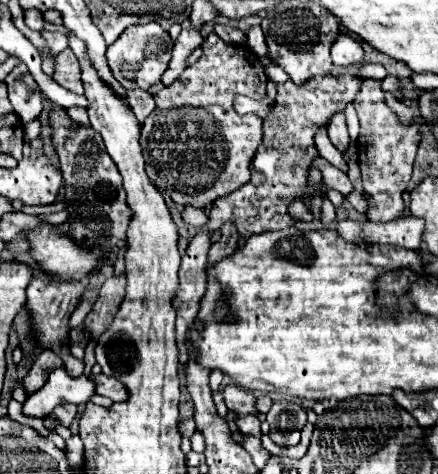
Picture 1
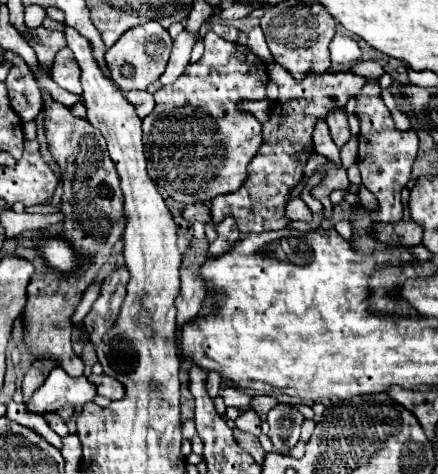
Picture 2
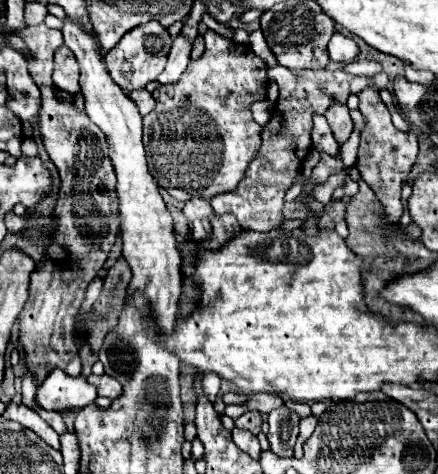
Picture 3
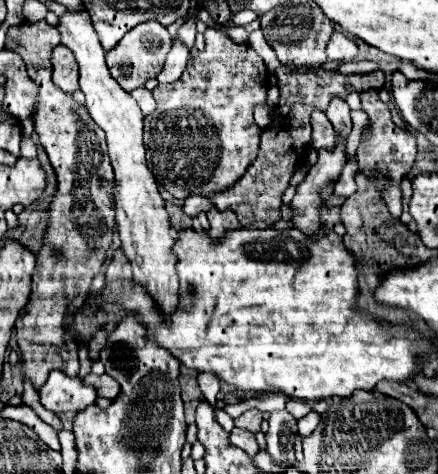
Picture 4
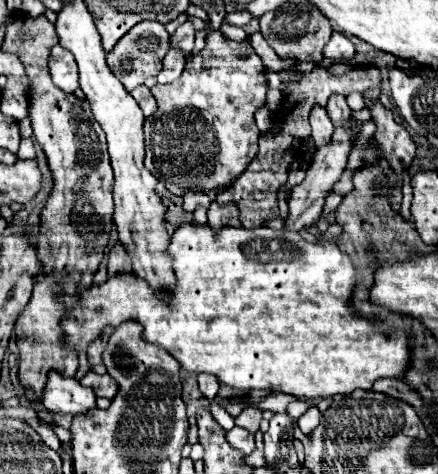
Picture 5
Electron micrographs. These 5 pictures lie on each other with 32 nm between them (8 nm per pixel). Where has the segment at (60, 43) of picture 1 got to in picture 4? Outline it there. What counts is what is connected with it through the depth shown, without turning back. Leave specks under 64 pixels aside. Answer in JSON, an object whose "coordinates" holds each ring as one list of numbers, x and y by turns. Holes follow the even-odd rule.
{"coordinates":[[44,20,38,24,28,24,24,22,22,26,8,28,6,36,6,48,16,50,22,54,26,66,28,66,28,76,32,76,34,84,38,86,38,106,34,112,34,128,38,132,40,144,44,146,56,176,58,176,58,190,52,200,50,212,48,212,48,230,44,238,44,250,38,256,38,282,32,282,32,292,30,300,20,312,16,320,18,328,18,346,22,350,22,376,32,380,36,388,40,388,48,374,52,370,62,370,66,374,78,374,78,346,72,342,70,332,66,330,68,324,72,324,72,316,82,308,90,282,92,278,100,272,102,262,106,260,106,254,112,246,112,238,116,232,116,220,114,220,114,170,110,166,108,158,108,148,106,148,106,138,102,128,90,120,86,106,80,106,70,94,62,92,60,88,54,86,52,82,52,50,60,44,60,32,52,26,48,26]]}

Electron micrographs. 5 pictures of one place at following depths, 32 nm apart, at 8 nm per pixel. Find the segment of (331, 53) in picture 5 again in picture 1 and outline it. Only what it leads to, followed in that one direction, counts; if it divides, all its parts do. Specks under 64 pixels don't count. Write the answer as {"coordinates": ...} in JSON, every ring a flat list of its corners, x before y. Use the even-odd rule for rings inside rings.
{"coordinates":[[340,34,336,44,332,44,332,62,336,66,350,66,364,62,364,50,358,40,350,34]]}

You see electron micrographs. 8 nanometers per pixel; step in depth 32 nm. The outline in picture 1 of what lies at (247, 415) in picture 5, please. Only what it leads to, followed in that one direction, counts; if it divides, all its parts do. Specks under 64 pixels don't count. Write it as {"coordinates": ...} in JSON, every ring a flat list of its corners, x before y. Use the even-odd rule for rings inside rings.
{"coordinates":[[244,416,244,418,238,418,238,420,236,420,236,424,238,424,238,428,240,428,240,432,242,432,242,434,262,436,258,416]]}

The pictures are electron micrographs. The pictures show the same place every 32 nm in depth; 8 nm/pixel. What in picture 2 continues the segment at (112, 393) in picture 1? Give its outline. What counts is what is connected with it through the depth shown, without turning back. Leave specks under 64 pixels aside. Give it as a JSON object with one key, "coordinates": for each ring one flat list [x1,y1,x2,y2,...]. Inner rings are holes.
{"coordinates":[[106,374,100,376,88,376,88,380,96,386,100,396,106,396,110,400,122,400,124,398,124,386,116,378,108,378]]}

